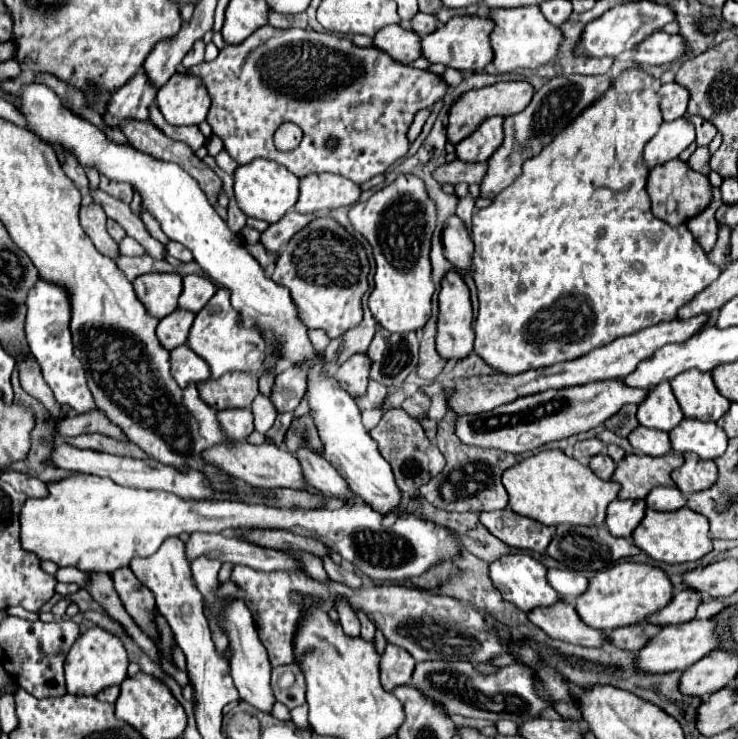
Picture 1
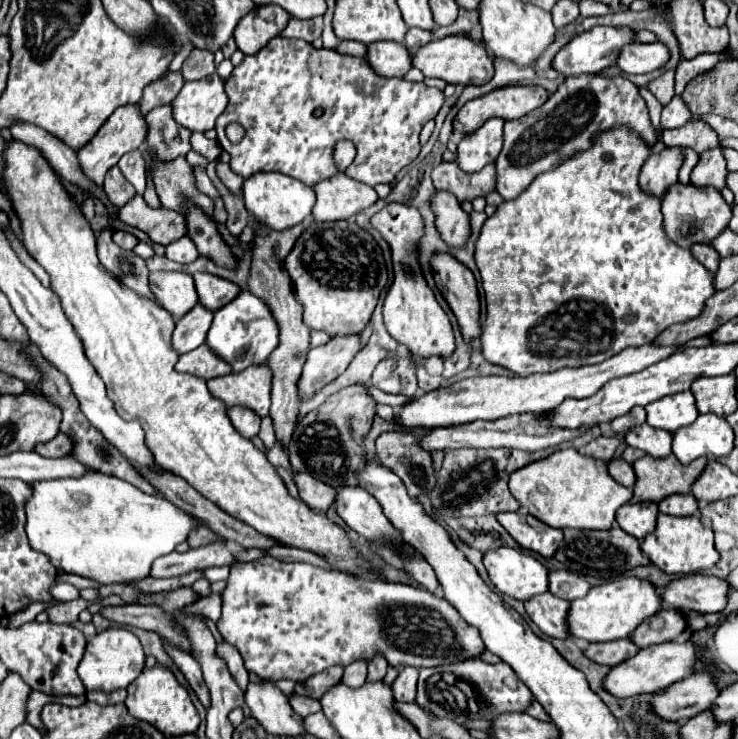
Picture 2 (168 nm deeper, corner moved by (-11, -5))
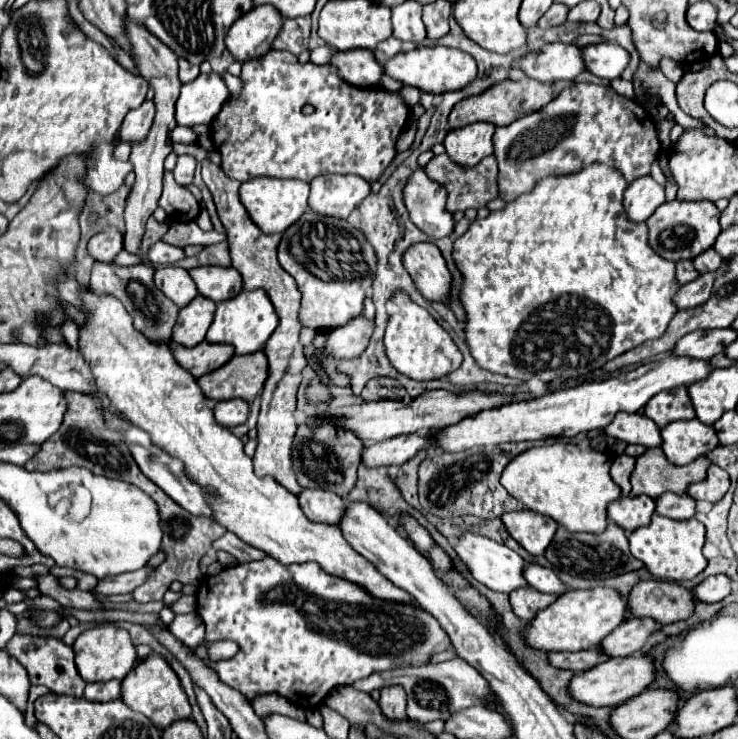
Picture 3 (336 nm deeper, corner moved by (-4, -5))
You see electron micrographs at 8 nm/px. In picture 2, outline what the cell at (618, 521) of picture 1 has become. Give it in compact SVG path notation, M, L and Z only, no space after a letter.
M626 503L616 511L616 523L638 541L654 531L656 517L658 503Z

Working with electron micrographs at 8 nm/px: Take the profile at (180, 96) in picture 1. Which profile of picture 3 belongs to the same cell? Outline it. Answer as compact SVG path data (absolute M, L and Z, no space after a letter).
M201 73L195 81L181 85L181 95L175 107L177 125L209 125L217 117L227 97L229 89L225 87L221 75Z

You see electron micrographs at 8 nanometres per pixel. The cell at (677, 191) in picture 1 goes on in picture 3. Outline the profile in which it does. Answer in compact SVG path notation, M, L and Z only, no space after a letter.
M667 201L647 219L649 227L649 245L665 259L693 259L701 251L713 247L719 227L719 209L711 201Z

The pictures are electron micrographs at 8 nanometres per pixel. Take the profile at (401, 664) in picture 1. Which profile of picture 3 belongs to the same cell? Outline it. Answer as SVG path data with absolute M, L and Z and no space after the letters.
M401 685L383 687L379 703L381 703L381 709L385 709L387 717L391 717L391 719L405 719L407 717L407 713L405 713L407 695Z

